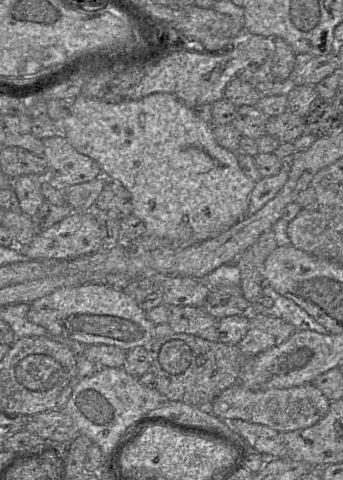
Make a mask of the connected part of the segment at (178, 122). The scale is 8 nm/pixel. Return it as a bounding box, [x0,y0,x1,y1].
[60,93,255,243]

